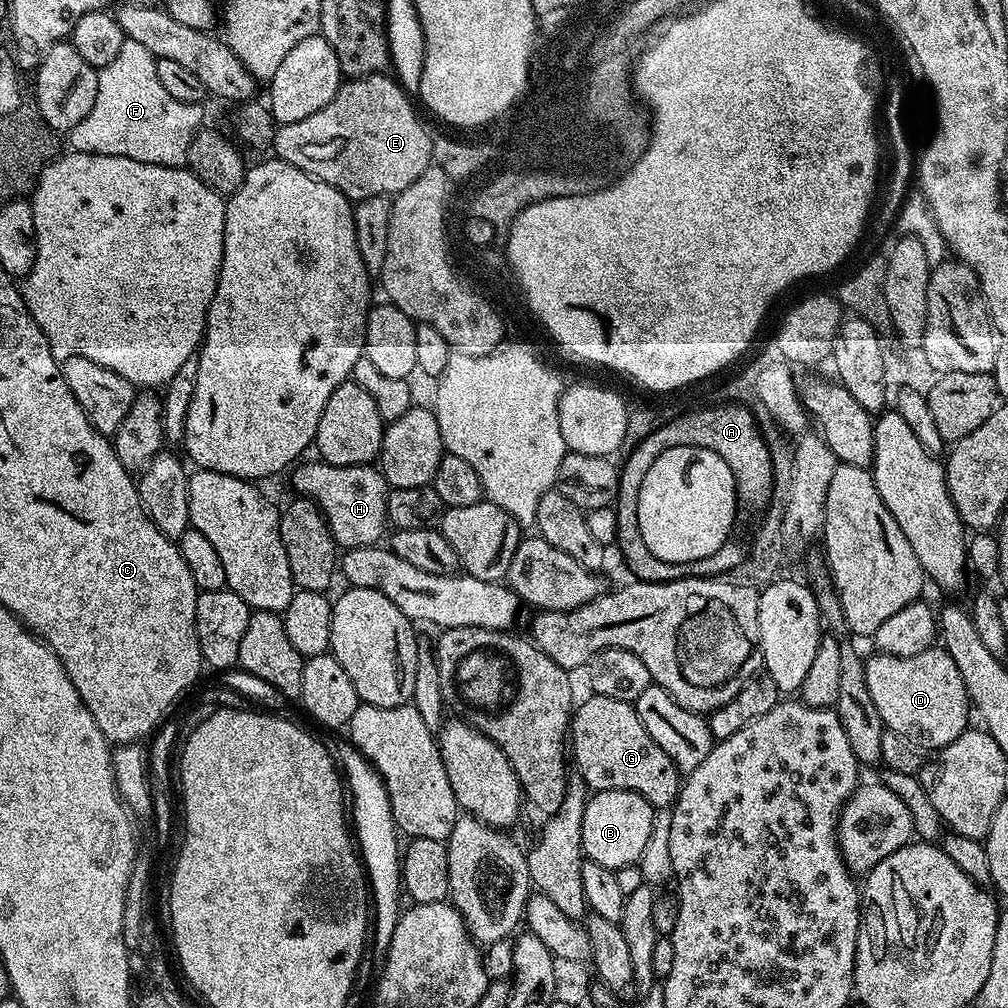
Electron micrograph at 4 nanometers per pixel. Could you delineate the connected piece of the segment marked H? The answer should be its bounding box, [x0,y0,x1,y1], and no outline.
[291,462,390,550]

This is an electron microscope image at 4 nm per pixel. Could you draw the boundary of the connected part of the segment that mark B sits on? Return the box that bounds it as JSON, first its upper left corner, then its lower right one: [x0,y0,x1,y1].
[582,790,655,868]

